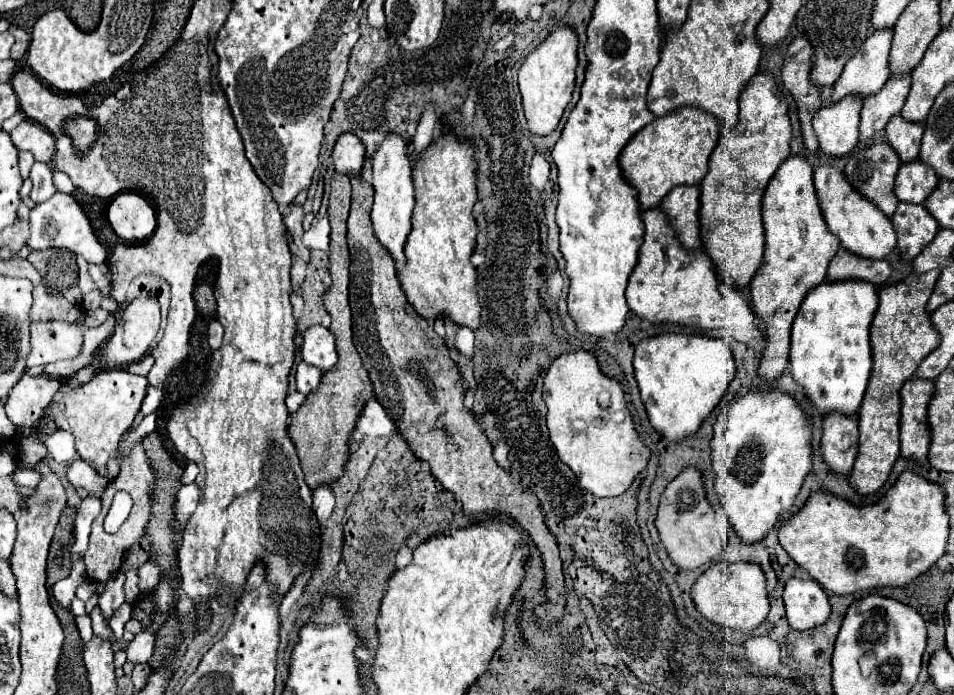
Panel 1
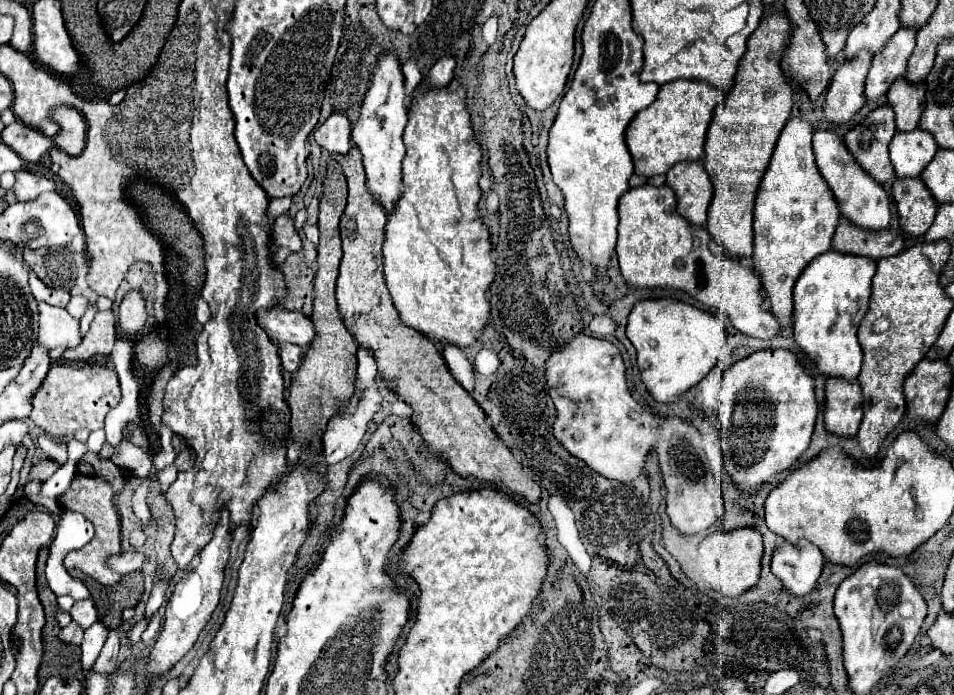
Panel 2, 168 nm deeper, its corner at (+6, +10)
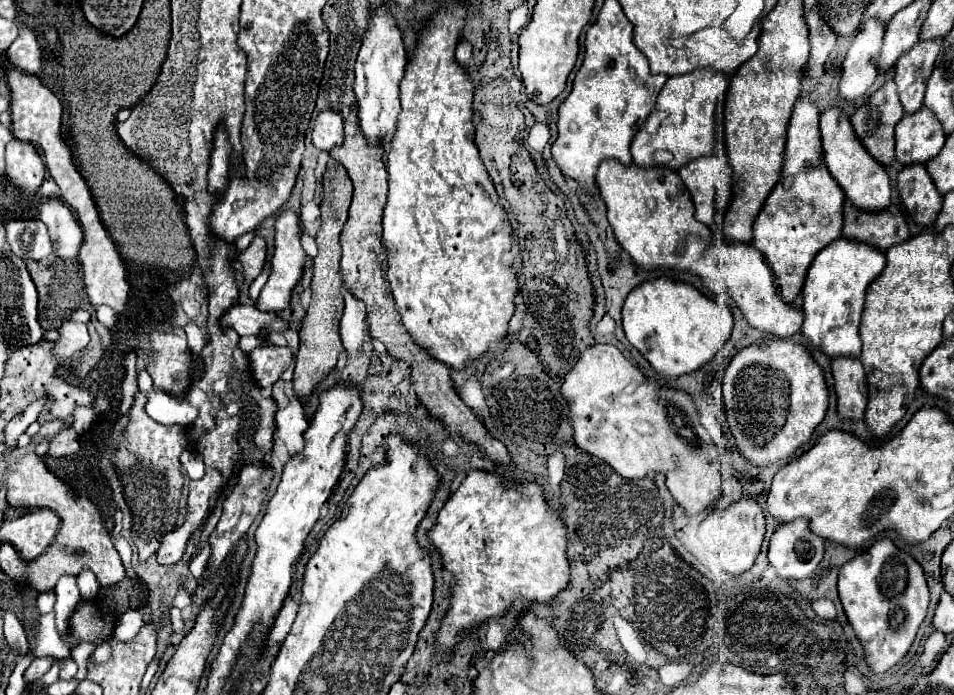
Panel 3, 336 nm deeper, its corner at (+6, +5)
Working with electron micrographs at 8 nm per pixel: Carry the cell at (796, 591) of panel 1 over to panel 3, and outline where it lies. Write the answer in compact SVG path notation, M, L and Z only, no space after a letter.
M795 519L793 523L779 523L777 531L769 541L769 563L783 579L807 579L815 573L823 559L823 539L817 539L805 523L805 519Z

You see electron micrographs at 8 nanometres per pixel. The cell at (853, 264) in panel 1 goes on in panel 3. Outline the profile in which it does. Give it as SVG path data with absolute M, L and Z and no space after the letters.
M845 201L843 237L851 241L873 243L879 251L885 253L889 247L909 239L909 227L897 205L891 205L889 211L881 211L881 215L873 215Z

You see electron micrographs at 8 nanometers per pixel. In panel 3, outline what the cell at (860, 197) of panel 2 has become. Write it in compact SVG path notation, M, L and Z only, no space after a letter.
M829 109L821 115L821 143L823 143L823 157L829 173L845 191L845 197L863 211L883 211L891 205L891 185L885 169L871 159L871 155L861 147L861 141L853 135L853 127L849 119L837 111Z

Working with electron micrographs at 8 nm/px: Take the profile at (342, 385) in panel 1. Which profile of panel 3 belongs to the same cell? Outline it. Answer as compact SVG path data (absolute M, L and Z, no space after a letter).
M323 199L321 201L321 229L317 233L317 247L319 253L313 259L313 279L311 279L311 305L299 329L301 345L295 355L295 371L293 371L293 395L301 401L307 401L317 383L325 379L325 375L337 365L341 353L345 351L341 335L339 335L339 321L343 317L343 281L339 275L339 259L341 259L341 245L339 235L347 221L347 211L341 211L335 201Z

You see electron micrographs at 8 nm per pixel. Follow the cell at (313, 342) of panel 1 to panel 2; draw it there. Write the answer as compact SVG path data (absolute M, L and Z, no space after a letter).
M273 306L269 310L257 312L257 324L267 330L273 342L291 342L307 348L315 338L313 322L293 310L285 310L283 306Z

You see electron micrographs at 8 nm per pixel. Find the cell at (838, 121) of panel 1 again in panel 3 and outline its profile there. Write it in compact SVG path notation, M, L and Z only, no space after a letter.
M869 19L865 27L855 35L851 49L841 65L841 81L839 81L839 95L845 101L857 101L865 97L867 89L873 85L877 77L877 55L881 51L885 27L877 23L877 19Z

